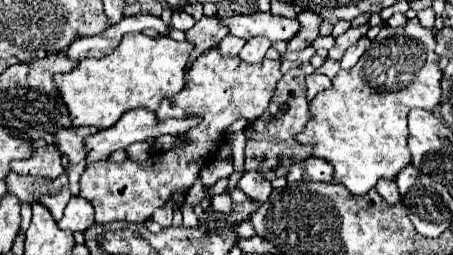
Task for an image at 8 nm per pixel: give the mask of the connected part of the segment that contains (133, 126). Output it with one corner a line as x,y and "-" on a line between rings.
138,108
138,110
130,110
126,112
118,122
116,126
112,128
106,128
106,130
100,130
98,134
90,136
86,140
86,152
88,152
88,158
86,162
96,162
96,160
106,160
112,152
120,150
120,148
126,148
134,142
146,142
148,138
158,138
162,134
172,134
172,136
180,136
184,132
188,132
192,126
196,126
202,118
200,116
188,116
188,118
180,118
180,120
164,120
160,122
158,116
146,108

